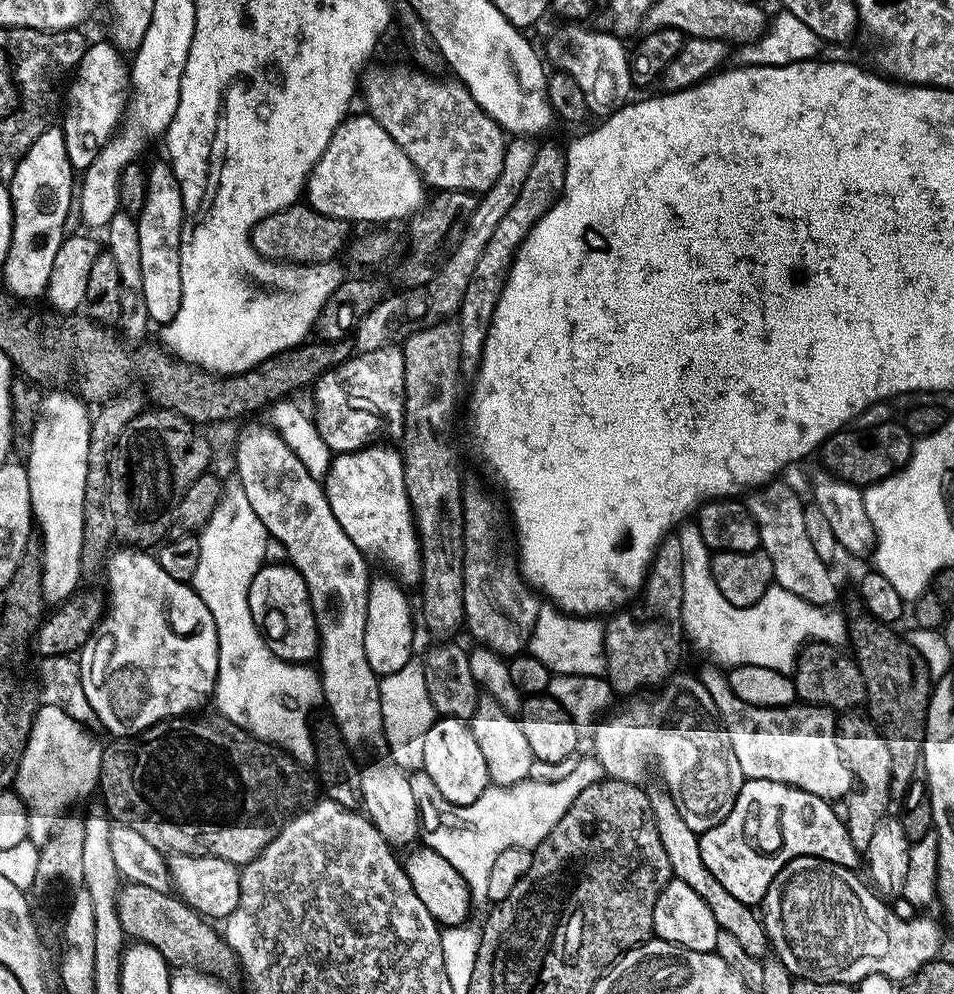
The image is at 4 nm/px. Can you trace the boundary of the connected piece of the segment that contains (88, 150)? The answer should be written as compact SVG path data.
M107 39L104 40L98 41L97 44L89 43L85 47L80 64L66 88L62 127L67 157L70 166L75 170L88 168L90 162L94 162L102 146L116 134L126 114L130 95L130 64L123 55L120 55L114 44Z

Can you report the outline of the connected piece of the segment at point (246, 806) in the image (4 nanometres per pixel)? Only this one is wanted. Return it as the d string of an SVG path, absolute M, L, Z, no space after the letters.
M204 714L159 720L139 736L105 743L100 754L98 796L104 799L103 807L117 825L130 827L164 854L213 856L243 866L268 845L285 821L305 807L308 776L284 749L256 739L225 716L200 715Z

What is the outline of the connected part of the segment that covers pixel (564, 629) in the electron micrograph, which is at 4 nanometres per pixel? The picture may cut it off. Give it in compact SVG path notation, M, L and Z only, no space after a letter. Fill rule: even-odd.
M555 606L541 607L527 651L537 656L554 674L604 676L608 671L608 656L604 652L605 625L600 622L587 616L569 616Z

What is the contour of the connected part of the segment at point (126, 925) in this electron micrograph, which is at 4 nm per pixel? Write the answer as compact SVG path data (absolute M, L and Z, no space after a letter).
M125 883L115 893L114 899L118 922L122 922L125 937L132 942L154 946L154 950L158 950L158 954L162 954L169 965L199 968L217 978L227 977L232 964L234 968L234 954L223 935L217 929L215 932L212 929L215 927L207 919L171 891L163 892L152 890L149 886Z

